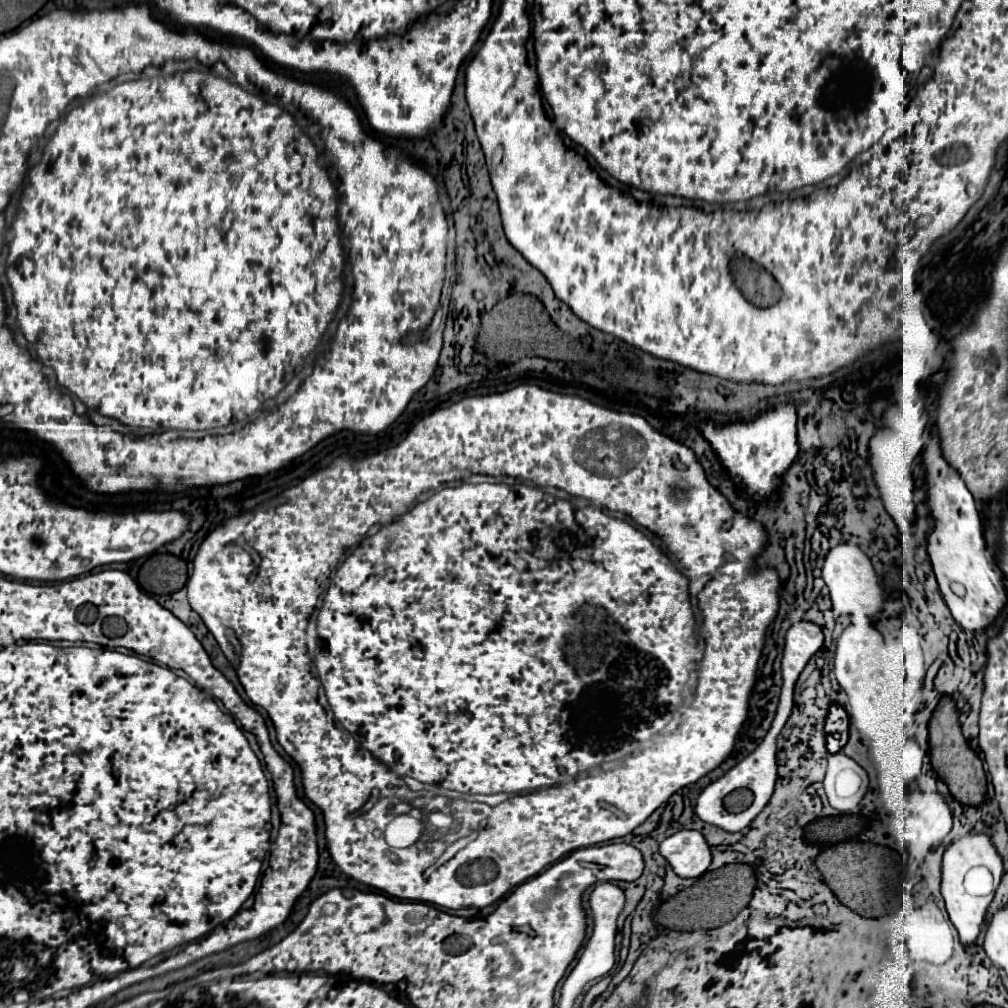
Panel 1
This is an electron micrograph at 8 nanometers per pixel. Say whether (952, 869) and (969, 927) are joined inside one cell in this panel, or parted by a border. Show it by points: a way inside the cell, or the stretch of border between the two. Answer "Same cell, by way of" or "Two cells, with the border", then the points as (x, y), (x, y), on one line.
Same cell, by way of (961, 899)

